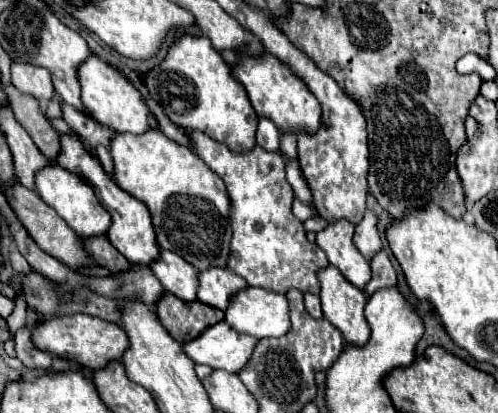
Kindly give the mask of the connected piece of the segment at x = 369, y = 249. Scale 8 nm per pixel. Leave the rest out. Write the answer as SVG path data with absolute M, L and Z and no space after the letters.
M366 211L366 217L356 225L354 245L366 257L366 261L370 261L380 251L382 241L380 241L380 233L376 227L376 215L372 211Z

